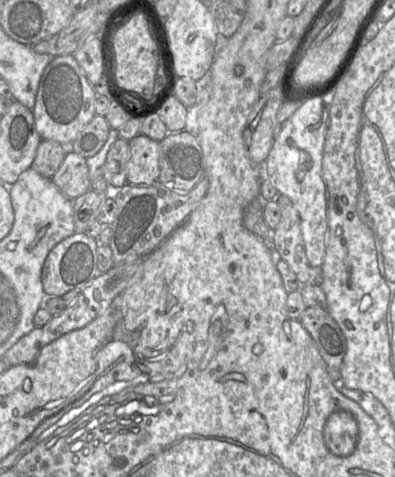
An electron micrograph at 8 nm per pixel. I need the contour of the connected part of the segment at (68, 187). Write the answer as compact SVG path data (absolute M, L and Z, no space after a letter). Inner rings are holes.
M67 150L63 162L51 180L70 200L91 189L86 159L72 150Z

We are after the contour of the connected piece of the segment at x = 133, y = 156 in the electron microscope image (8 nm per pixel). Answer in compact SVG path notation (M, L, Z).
M138 134L129 141L130 158L127 165L127 183L150 186L160 175L160 141Z

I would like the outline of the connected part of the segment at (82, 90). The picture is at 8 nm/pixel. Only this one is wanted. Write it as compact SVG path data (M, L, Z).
M73 55L55 56L45 68L33 108L35 126L42 140L53 140L69 147L96 115L97 93Z

